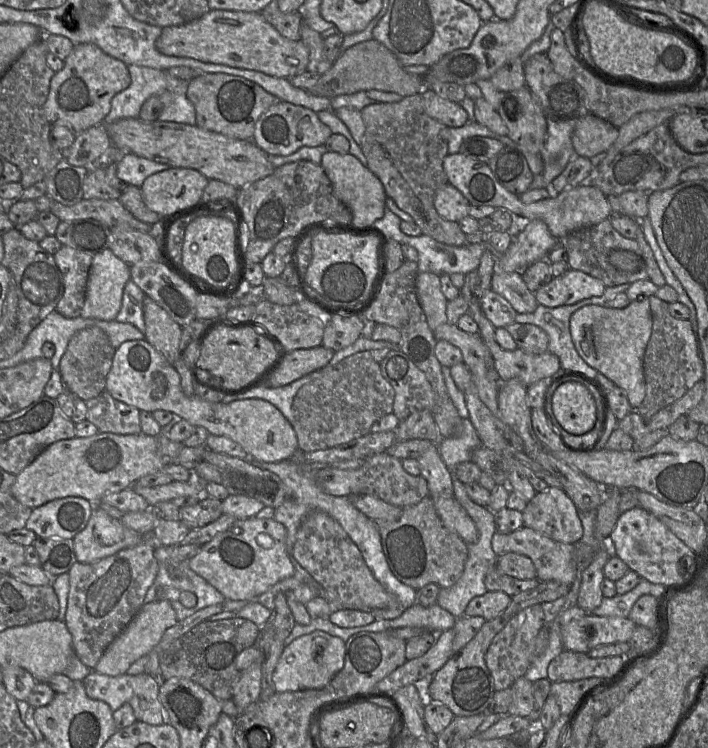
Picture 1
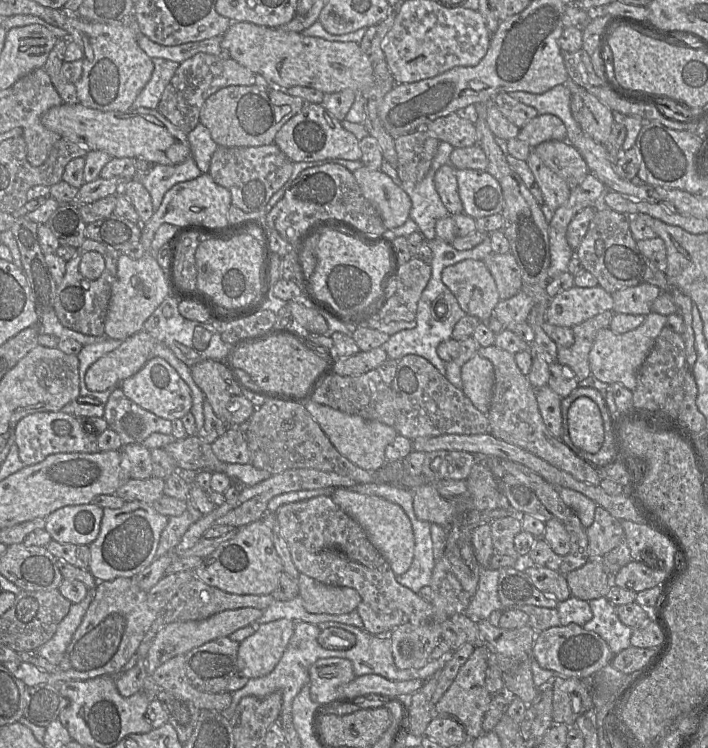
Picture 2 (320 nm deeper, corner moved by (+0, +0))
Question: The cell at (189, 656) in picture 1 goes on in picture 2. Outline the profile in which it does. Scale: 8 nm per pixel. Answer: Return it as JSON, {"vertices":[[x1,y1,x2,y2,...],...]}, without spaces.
{"vertices":[[221,637,196,647,185,654,185,673,193,687,206,693,227,691,231,679,238,673,240,643,229,637]]}

